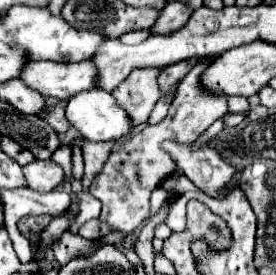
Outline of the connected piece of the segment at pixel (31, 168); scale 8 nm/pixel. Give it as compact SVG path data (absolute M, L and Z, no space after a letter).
M35 159L33 163L25 165L23 171L27 177L29 189L35 189L39 193L53 191L65 181L65 171L51 159L45 159L45 161Z

